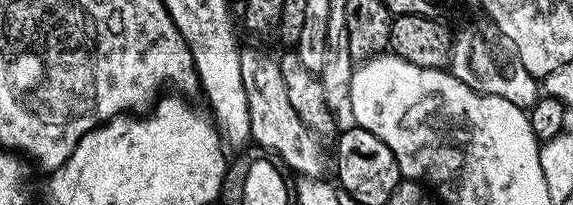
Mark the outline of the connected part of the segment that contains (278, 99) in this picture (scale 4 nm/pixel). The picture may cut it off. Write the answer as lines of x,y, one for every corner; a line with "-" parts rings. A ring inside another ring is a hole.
261,51
241,52
241,72
243,73
243,89
247,93
247,109
251,115
252,142
266,147
290,172
298,171
306,175
306,180
317,181
325,171
325,151
322,140
312,135
299,121
299,113
287,101
287,88
283,86
283,73
280,62
276,58
264,55

